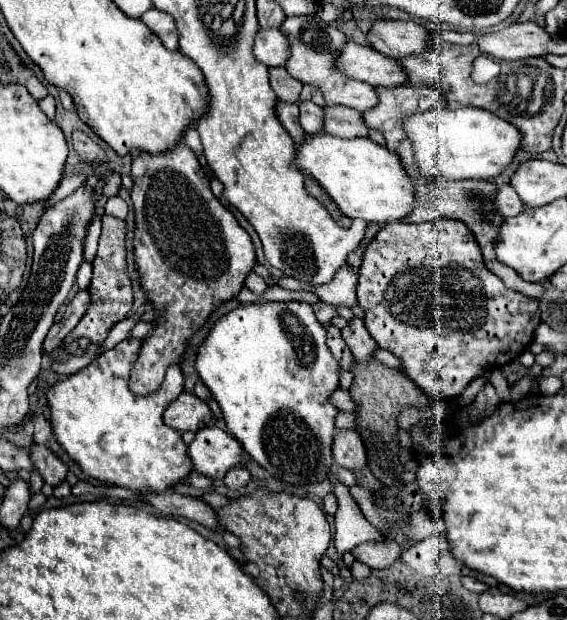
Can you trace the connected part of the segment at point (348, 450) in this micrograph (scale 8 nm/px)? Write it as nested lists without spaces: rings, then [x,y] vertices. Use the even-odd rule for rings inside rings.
[[[339,429],[333,435],[333,461],[341,467],[347,467],[351,471],[361,469],[365,459],[365,447],[357,431],[353,429]]]

